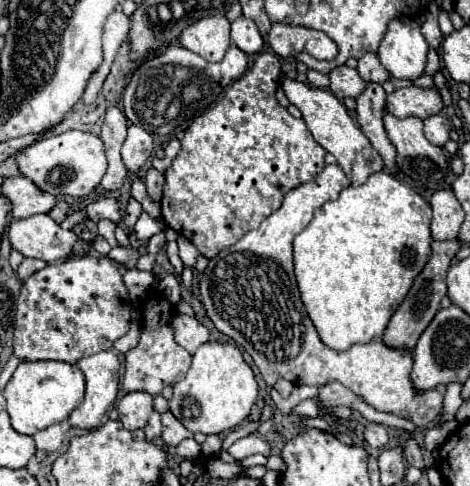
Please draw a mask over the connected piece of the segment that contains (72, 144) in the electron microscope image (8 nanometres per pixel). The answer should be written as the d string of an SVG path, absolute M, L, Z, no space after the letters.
M70 130L60 136L48 136L16 154L16 164L22 176L32 180L42 192L54 196L82 198L90 194L106 172L106 154L102 140L94 134Z

